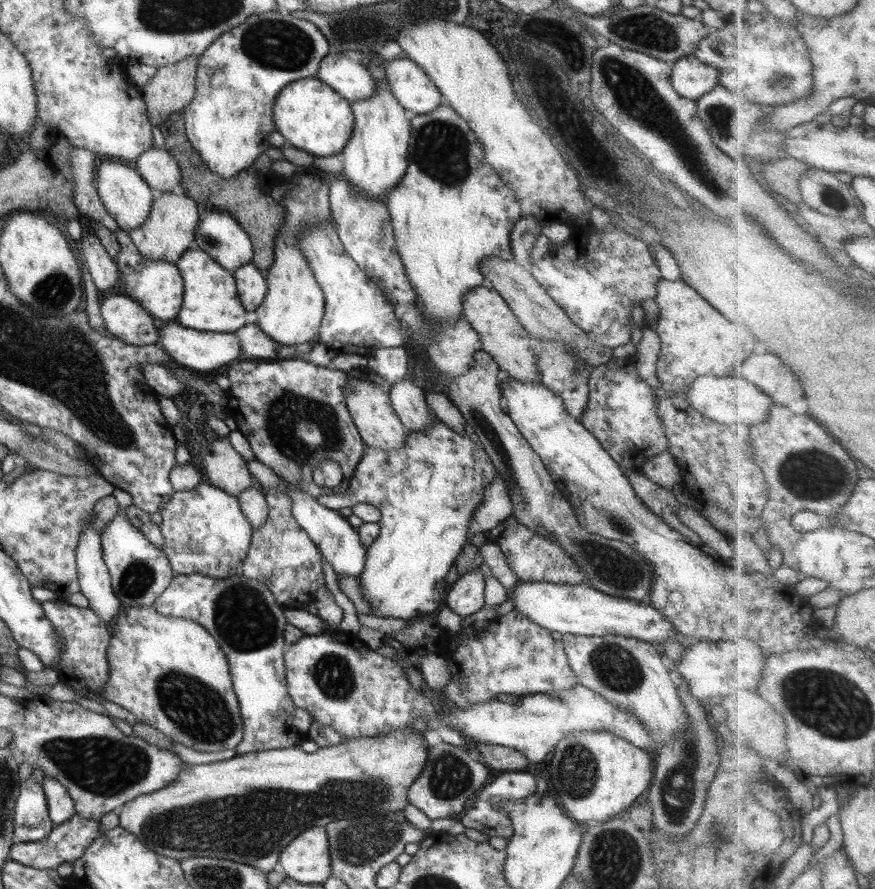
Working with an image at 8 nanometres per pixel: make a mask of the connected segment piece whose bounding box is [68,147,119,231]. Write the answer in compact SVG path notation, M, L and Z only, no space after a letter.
M72 148L70 150L70 169L74 177L74 203L80 215L90 220L98 220L109 230L119 230L114 218L104 208L97 189L95 188L94 166L96 164L96 153L83 148Z

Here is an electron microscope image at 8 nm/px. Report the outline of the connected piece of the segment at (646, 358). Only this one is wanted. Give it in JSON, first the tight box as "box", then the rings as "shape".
{"box":[634,325,662,389],"shape":[[[645,325],[642,332],[642,340],[638,342],[634,354],[634,366],[640,378],[643,378],[653,389],[661,388],[660,379],[657,377],[656,363],[662,341],[660,341],[654,327]]]}

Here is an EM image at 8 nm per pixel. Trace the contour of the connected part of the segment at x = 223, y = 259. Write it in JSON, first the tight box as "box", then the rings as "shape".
{"box":[192,211,254,273],"shape":[[[209,211],[195,231],[192,248],[200,248],[225,270],[233,273],[244,264],[253,263],[254,247],[250,236],[228,213]]]}

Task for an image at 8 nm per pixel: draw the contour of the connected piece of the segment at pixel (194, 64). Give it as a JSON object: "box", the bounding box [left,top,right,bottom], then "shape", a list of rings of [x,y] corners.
{"box":[142,57,198,126],"shape":[[[186,57],[172,65],[158,67],[156,74],[142,88],[143,99],[146,103],[146,114],[152,126],[160,126],[164,119],[172,113],[183,110],[195,95],[195,80],[198,70],[198,57]]]}

